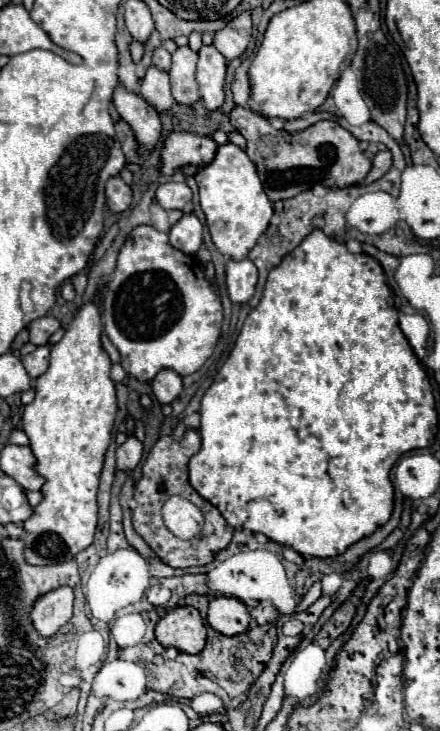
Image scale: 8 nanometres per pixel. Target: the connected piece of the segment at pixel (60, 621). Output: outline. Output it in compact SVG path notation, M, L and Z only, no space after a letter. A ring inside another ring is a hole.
M62 586L44 594L32 608L32 624L42 636L52 636L72 616L72 588Z

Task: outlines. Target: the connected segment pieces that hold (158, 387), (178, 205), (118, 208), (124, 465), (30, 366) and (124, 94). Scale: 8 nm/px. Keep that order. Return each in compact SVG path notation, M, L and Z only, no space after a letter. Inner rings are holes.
M160 370L152 380L152 392L160 404L170 404L182 392L182 378L174 370Z
M166 182L156 188L156 200L164 210L182 210L192 200L192 192L186 184Z
M112 176L106 182L106 204L110 212L122 212L132 202L132 190L122 182L120 176Z
M128 434L128 440L116 450L116 468L118 470L136 468L136 464L142 458L142 450L144 450L144 444L134 434Z
M50 344L38 346L32 354L22 358L24 368L32 380L36 380L40 374L44 374L44 370L48 370L48 358L50 358Z
M122 84L114 90L114 106L122 120L130 124L140 144L140 152L150 152L160 138L158 112L134 92L128 92Z

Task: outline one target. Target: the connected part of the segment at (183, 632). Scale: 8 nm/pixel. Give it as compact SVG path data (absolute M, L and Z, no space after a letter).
M178 606L166 612L156 624L156 640L180 652L198 654L206 644L206 626L192 606Z

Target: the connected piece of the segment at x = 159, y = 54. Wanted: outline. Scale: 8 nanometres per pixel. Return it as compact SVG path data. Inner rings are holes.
M158 46L158 48L154 50L152 62L154 62L154 66L158 66L160 70L168 70L168 68L170 68L170 54L168 54L168 50L166 50L164 46Z

